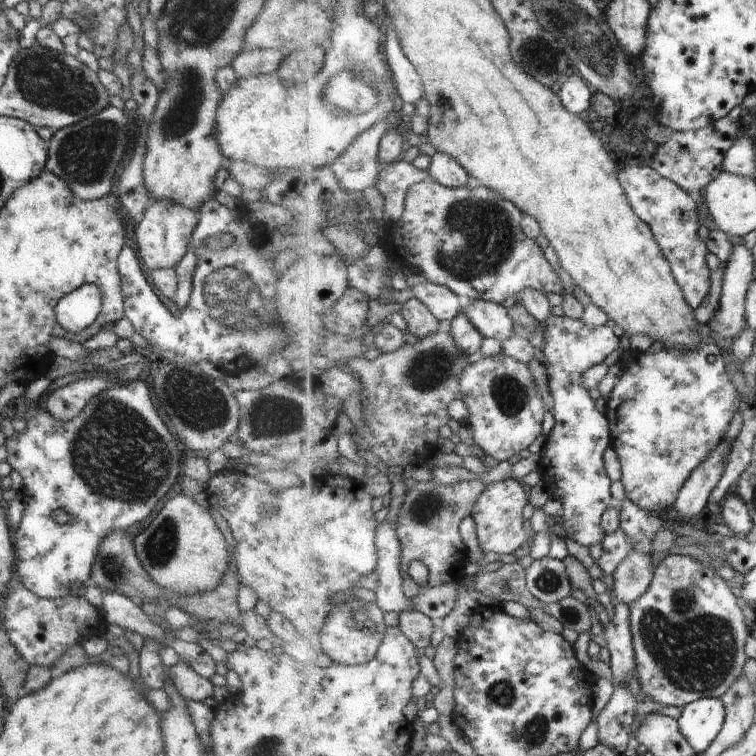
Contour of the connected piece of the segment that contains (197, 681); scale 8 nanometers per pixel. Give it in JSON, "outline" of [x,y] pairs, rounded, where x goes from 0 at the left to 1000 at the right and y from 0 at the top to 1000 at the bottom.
{"outline":[[[237,874],[224,886],[229,907],[247,926],[270,929],[283,918],[283,906],[275,898],[262,894],[246,876]]]}

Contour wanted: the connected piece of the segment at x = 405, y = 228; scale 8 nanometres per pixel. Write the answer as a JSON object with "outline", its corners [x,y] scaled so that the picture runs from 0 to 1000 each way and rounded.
{"outline":[[[573,237],[561,238],[541,253],[534,288],[516,299],[515,340],[536,354],[550,354],[571,374],[593,378],[612,396],[656,399],[672,409],[690,402],[692,389],[701,381],[722,390],[746,390],[749,381],[741,362],[709,316],[690,306],[692,288],[688,272],[636,243],[627,249],[595,249]]]}

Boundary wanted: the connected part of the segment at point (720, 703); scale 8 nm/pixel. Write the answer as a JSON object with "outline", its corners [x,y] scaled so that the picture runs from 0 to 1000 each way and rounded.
{"outline":[[[937,922],[914,930],[898,955],[901,968],[922,991],[923,999],[930,999],[948,980],[962,955],[958,926]]]}

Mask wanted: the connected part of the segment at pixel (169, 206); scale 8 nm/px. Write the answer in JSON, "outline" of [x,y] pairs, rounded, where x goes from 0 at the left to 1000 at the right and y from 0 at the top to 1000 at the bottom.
{"outline":[[[206,265],[189,284],[188,292],[181,294],[177,310],[183,319],[183,333],[188,347],[198,358],[228,356],[233,353],[243,336],[251,328],[251,315],[262,296],[265,278],[249,278],[235,267]]]}

